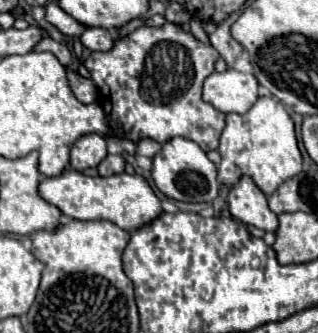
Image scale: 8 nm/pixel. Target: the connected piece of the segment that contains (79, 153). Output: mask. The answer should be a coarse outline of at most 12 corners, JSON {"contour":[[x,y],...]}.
{"contour":[[85,134],[71,146],[71,168],[83,172],[107,156],[99,134]]}

